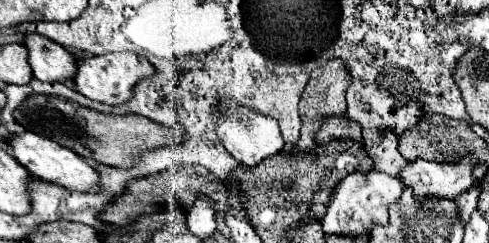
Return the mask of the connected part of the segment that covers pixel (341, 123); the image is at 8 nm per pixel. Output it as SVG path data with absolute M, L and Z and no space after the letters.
M330 116L330 118L326 118L326 122L322 122L322 126L316 132L316 142L324 144L324 142L330 142L334 138L362 140L358 122L350 120L348 116Z

